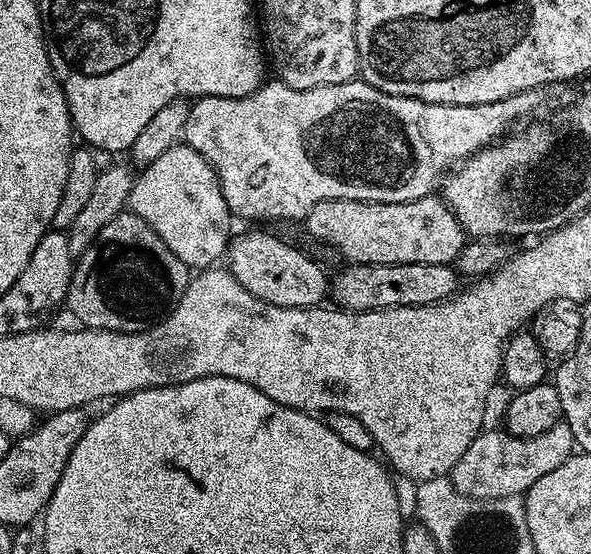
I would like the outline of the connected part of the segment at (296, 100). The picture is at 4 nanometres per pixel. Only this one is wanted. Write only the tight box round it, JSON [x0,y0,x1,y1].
[182,79,474,219]

